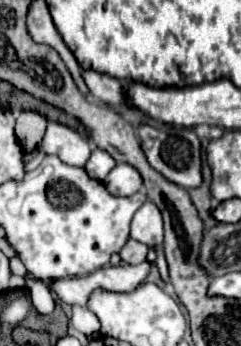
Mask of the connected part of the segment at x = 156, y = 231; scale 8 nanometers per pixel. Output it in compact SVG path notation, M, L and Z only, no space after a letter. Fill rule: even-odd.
M146 202L132 218L132 228L130 228L130 238L146 244L148 248L158 248L164 242L164 232L162 232L162 216L154 204Z

